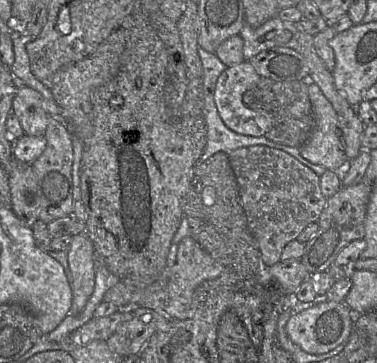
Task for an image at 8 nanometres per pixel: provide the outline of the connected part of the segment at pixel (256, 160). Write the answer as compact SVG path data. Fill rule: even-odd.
M267 146L243 147L227 154L238 183L248 227L258 243L263 262L272 266L281 261L282 251L288 242L297 239L310 223L317 223L327 201L321 192L320 176L293 156Z

